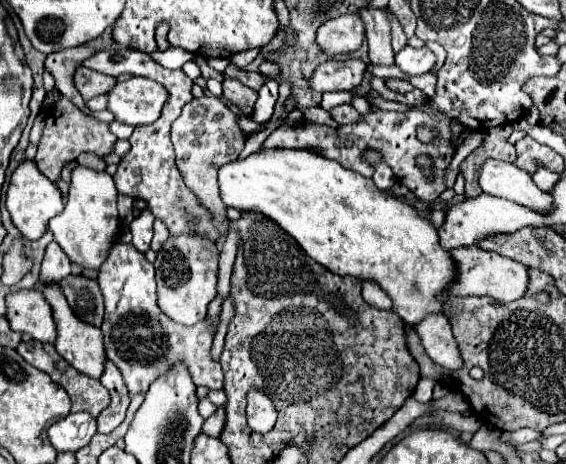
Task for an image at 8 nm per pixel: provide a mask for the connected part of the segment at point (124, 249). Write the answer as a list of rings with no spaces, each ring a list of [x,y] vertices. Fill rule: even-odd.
[[[117,242],[113,246],[113,250],[109,252],[107,260],[103,262],[103,266],[99,268],[99,278],[97,278],[103,298],[105,298],[105,320],[101,324],[103,336],[105,336],[105,352],[107,358],[119,368],[127,388],[131,394],[137,392],[145,392],[149,388],[149,384],[165,374],[175,362],[185,362],[189,366],[189,372],[193,376],[193,382],[197,386],[207,386],[207,388],[223,388],[223,372],[221,372],[221,364],[211,360],[211,342],[213,342],[213,330],[209,330],[209,326],[203,322],[199,322],[193,328],[185,328],[179,326],[175,322],[171,322],[157,306],[157,292],[155,292],[155,270],[153,264],[147,262],[145,254],[141,254],[139,250],[135,250],[133,244],[125,244],[125,242]]]

